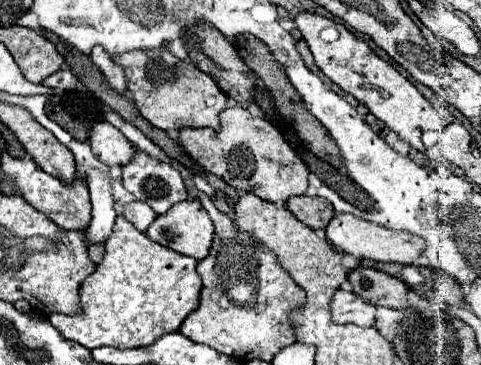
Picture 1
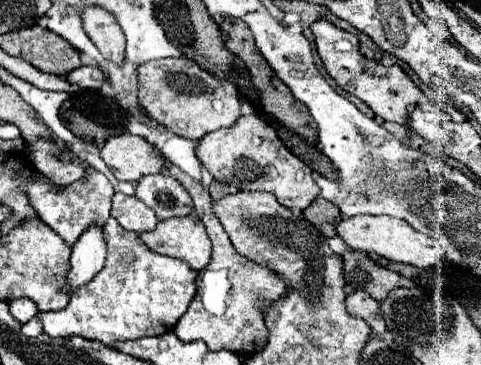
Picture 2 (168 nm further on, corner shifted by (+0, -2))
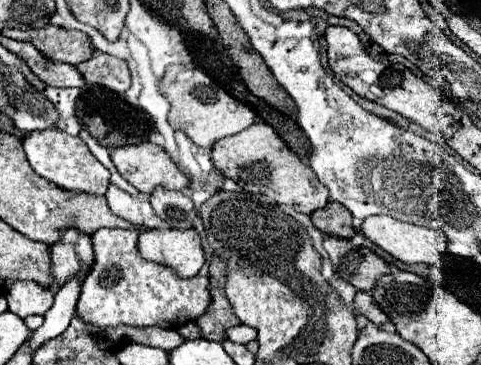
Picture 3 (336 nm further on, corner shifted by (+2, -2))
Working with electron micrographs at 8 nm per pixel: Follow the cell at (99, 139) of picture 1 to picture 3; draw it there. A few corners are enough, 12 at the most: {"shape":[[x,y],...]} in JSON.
{"shape":[[154,143],[114,149],[124,179],[146,195],[190,179]]}

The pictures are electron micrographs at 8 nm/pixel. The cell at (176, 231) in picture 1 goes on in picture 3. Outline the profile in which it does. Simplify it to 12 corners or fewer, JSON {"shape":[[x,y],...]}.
{"shape":[[196,229],[140,231],[146,261],[180,279],[206,263]]}

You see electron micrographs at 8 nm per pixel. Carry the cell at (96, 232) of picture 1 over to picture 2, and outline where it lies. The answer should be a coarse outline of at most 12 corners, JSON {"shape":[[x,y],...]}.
{"shape":[[92,225],[72,245],[70,291],[104,267],[102,225]]}

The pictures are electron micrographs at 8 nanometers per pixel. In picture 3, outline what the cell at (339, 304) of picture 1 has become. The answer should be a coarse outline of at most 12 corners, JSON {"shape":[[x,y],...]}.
{"shape":[[358,291],[356,305],[380,329],[394,333],[388,319],[370,293]]}

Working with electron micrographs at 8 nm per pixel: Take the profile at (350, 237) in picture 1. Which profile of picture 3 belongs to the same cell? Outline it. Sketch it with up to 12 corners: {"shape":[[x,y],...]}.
{"shape":[[388,215],[366,217],[360,233],[402,263],[434,265],[444,231]]}

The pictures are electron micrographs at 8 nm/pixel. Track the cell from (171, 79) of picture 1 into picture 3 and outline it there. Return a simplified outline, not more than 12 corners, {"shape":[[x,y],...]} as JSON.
{"shape":[[172,65],[160,83],[170,125],[198,147],[236,135],[256,113],[202,69]]}

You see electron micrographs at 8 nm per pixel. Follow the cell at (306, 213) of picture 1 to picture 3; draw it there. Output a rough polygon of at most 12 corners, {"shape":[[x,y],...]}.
{"shape":[[340,203],[310,219],[326,235],[352,239],[352,213]]}

